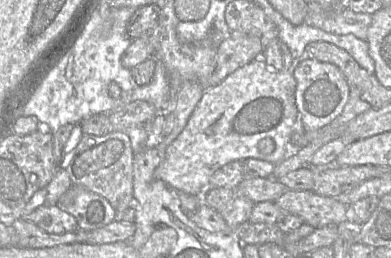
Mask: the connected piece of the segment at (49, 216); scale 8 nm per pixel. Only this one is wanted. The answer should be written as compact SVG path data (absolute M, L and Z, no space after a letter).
M41 205L26 215L25 220L51 234L64 234L78 230L75 217L58 205Z

